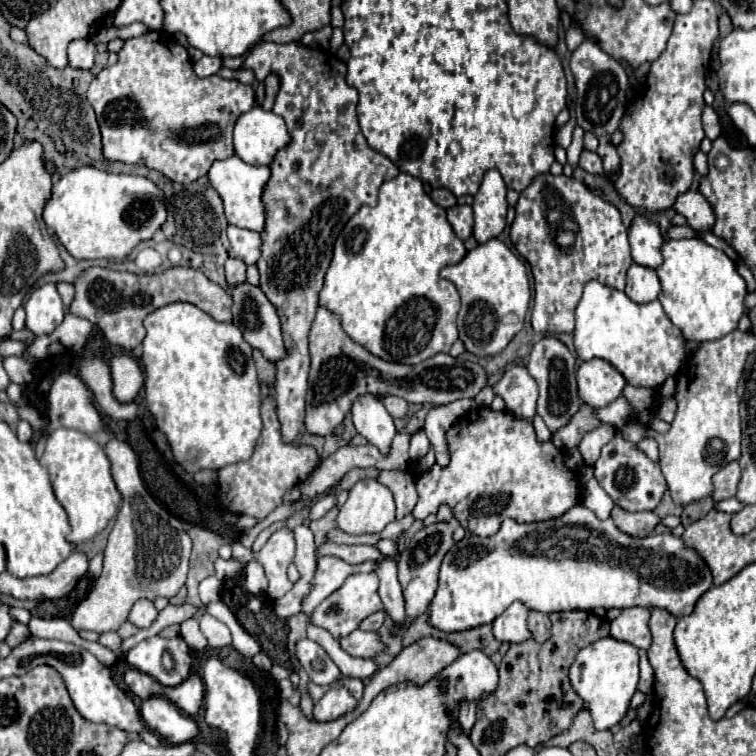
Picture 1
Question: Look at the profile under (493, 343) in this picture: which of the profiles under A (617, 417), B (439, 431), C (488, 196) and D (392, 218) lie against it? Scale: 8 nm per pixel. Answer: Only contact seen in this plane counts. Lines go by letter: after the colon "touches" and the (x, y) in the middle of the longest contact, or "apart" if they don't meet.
A: apart
B: apart
C: touches (487, 241)
D: touches (456, 290)

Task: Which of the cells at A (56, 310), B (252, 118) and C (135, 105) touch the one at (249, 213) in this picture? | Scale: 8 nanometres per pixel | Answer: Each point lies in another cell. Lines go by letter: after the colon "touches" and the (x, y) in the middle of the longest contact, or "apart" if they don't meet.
A: apart
B: touches (250, 163)
C: touches (218, 159)

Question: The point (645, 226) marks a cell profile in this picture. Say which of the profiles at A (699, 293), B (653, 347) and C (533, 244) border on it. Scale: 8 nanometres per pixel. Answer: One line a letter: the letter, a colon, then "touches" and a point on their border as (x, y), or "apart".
A: touches (662, 255)
B: apart
C: touches (629, 246)

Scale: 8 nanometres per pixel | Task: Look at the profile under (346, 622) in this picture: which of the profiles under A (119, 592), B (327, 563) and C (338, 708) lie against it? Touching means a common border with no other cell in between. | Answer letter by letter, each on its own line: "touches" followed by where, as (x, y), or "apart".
A: apart
B: touches (340, 586)
C: apart

